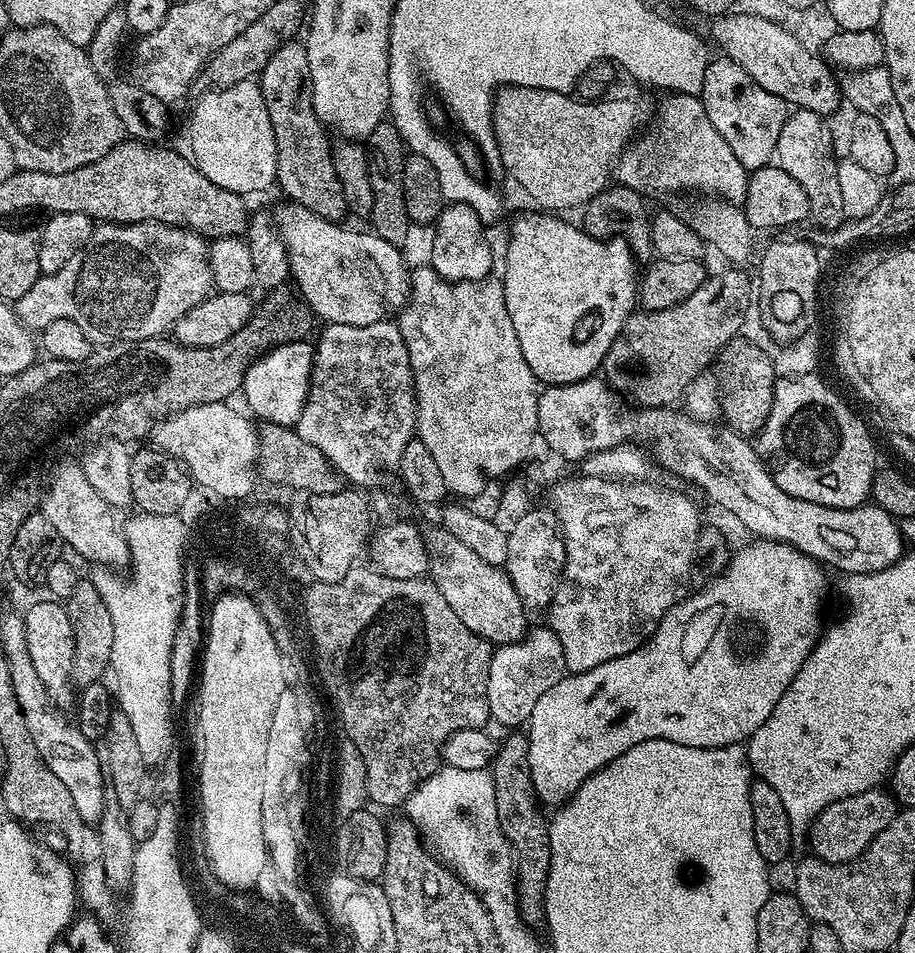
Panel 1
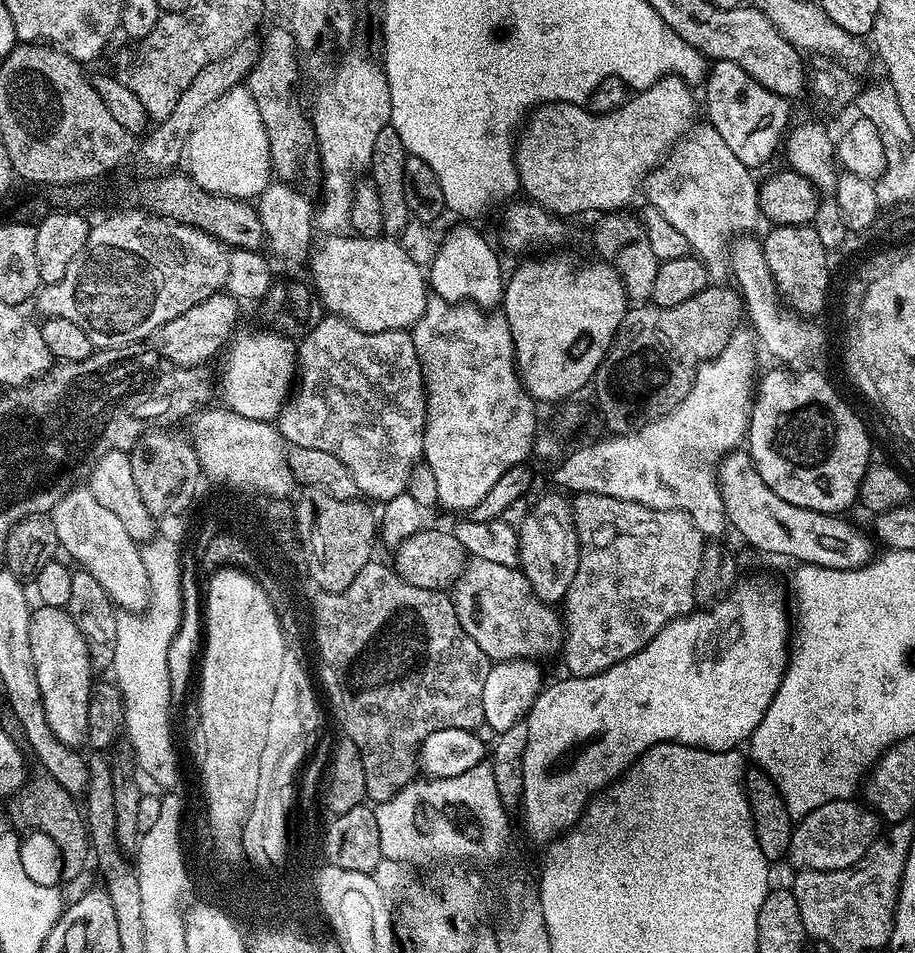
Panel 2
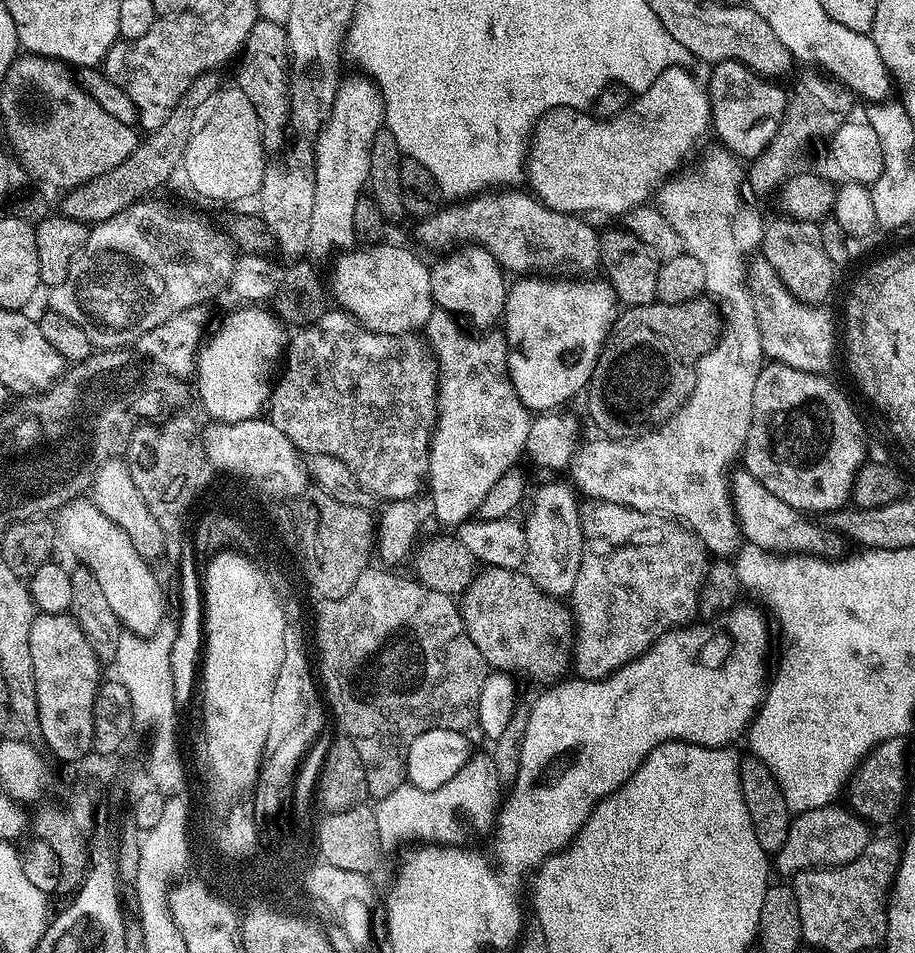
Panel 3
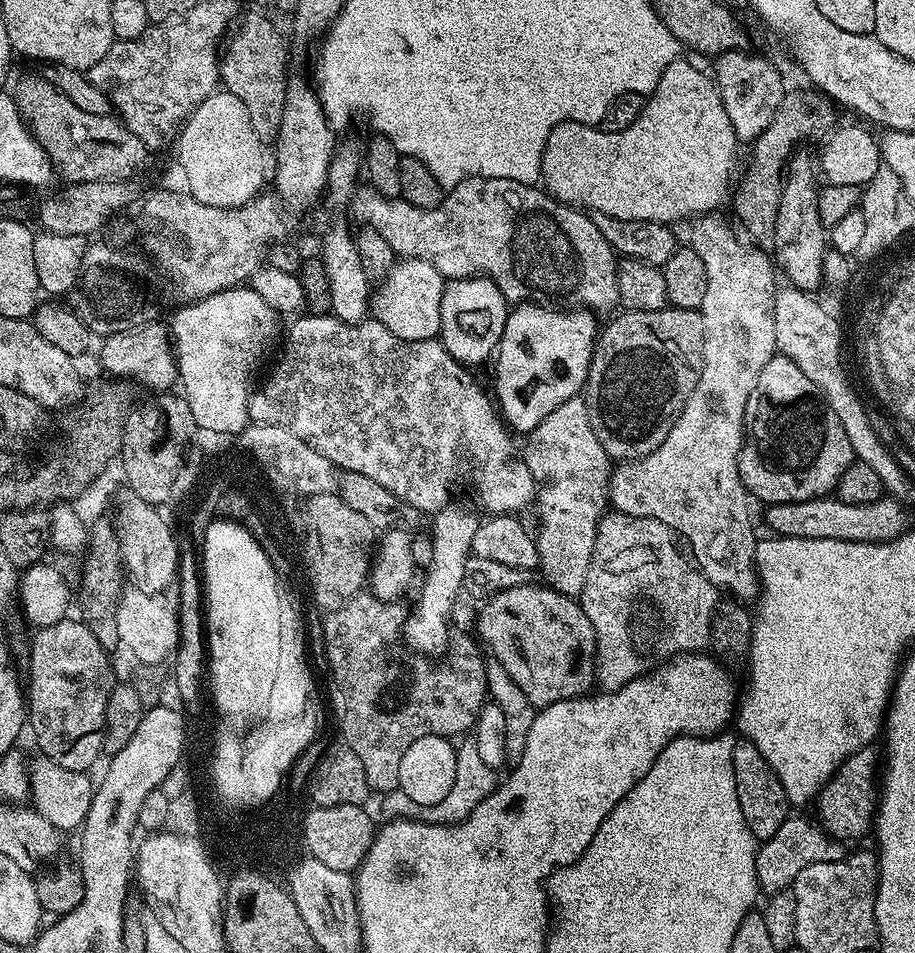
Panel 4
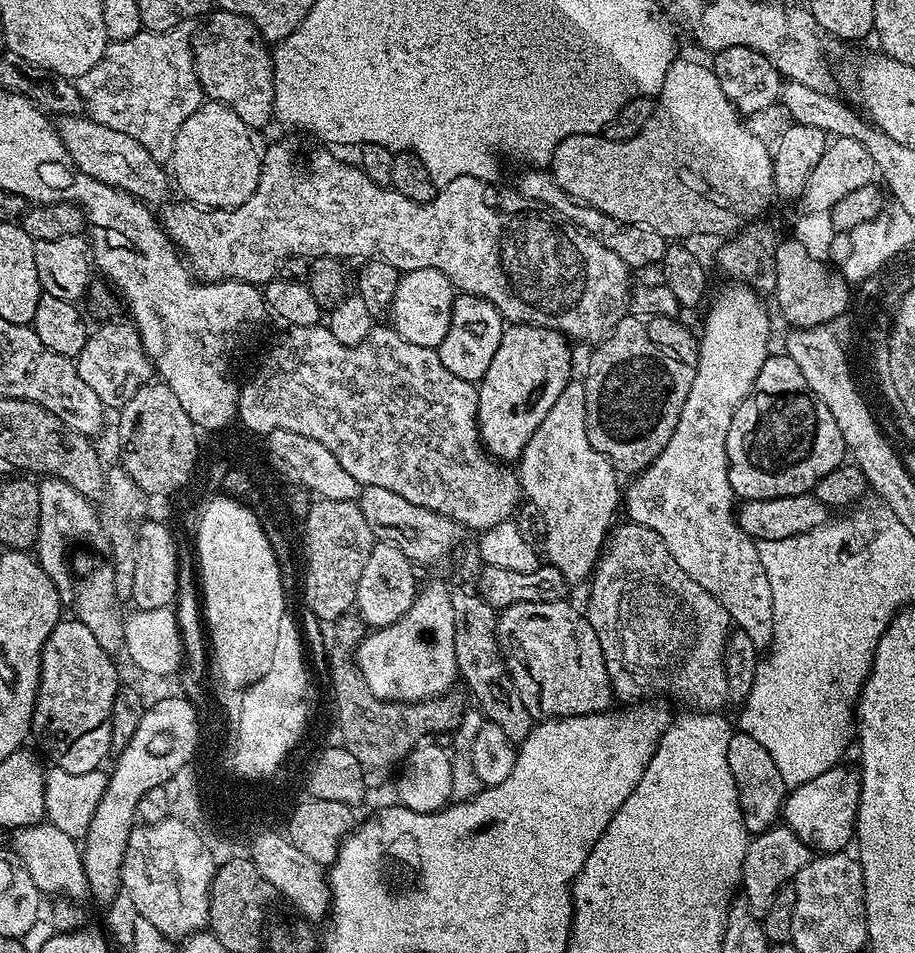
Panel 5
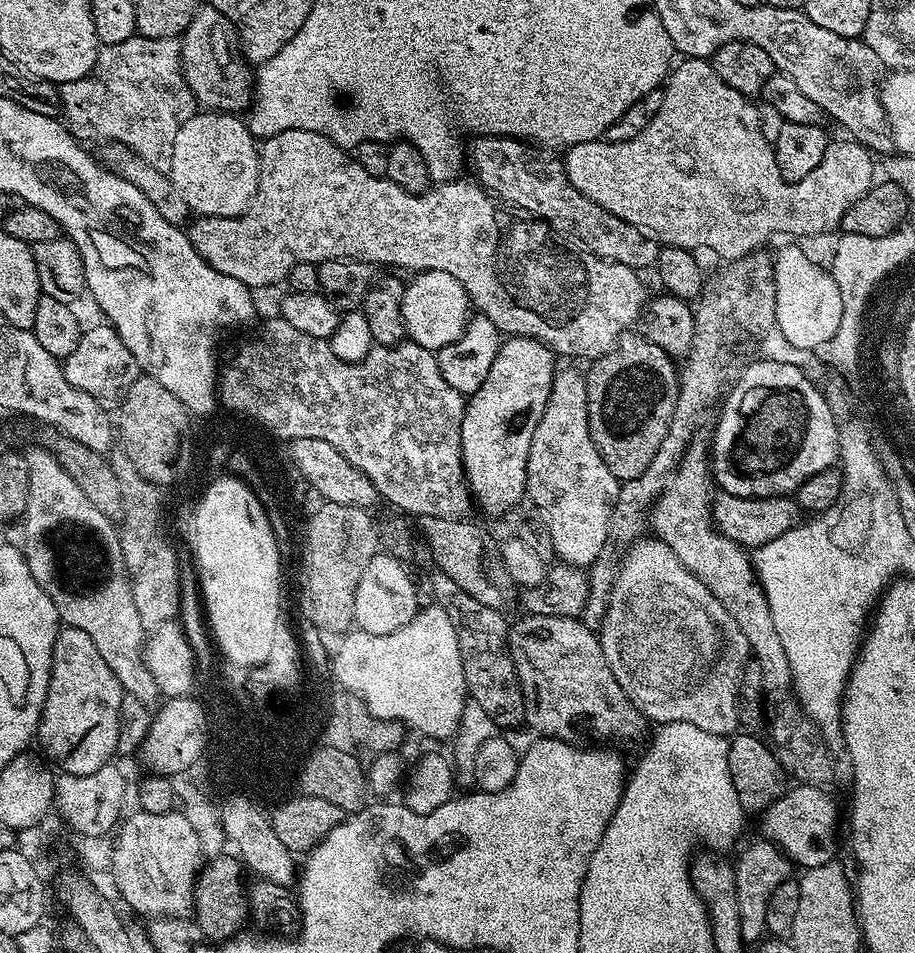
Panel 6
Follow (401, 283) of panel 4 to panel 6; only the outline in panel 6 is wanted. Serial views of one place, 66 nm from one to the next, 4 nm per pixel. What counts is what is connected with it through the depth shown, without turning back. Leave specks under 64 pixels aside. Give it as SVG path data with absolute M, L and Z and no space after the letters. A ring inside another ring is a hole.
M442 270L417 272L407 281L402 298L402 318L407 339L431 352L450 346L466 330L470 301L462 282Z

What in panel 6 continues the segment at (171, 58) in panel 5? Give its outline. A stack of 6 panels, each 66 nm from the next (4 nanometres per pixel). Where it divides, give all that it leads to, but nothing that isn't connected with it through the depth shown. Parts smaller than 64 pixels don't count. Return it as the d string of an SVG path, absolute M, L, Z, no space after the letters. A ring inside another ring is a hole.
M134 35L126 38L126 42L103 45L92 69L74 82L59 85L58 95L63 119L73 136L84 142L88 142L91 136L101 136L101 141L122 144L139 160L154 166L154 170L167 173L172 170L174 138L178 138L182 122L198 111L194 94L190 86L186 86L180 69L180 46L175 39L155 40Z

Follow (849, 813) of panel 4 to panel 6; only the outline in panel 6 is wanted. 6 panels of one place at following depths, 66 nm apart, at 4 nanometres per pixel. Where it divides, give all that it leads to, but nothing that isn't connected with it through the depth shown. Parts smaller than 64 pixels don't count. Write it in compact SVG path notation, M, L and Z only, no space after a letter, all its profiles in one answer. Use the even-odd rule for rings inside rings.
M797 783L785 790L774 806L762 813L763 839L773 841L783 848L785 856L793 865L800 867L801 864L804 870L831 864L835 857L832 855L836 852L836 800L828 790L824 786Z

